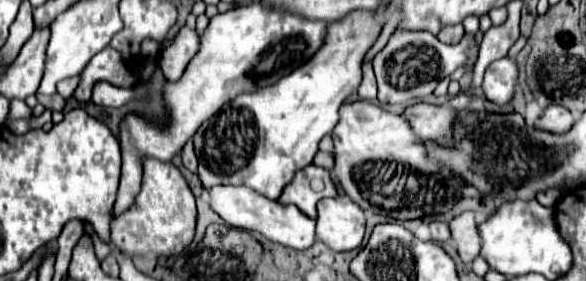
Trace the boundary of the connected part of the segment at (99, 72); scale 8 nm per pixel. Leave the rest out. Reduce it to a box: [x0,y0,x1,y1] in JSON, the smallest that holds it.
[73,47,135,103]

